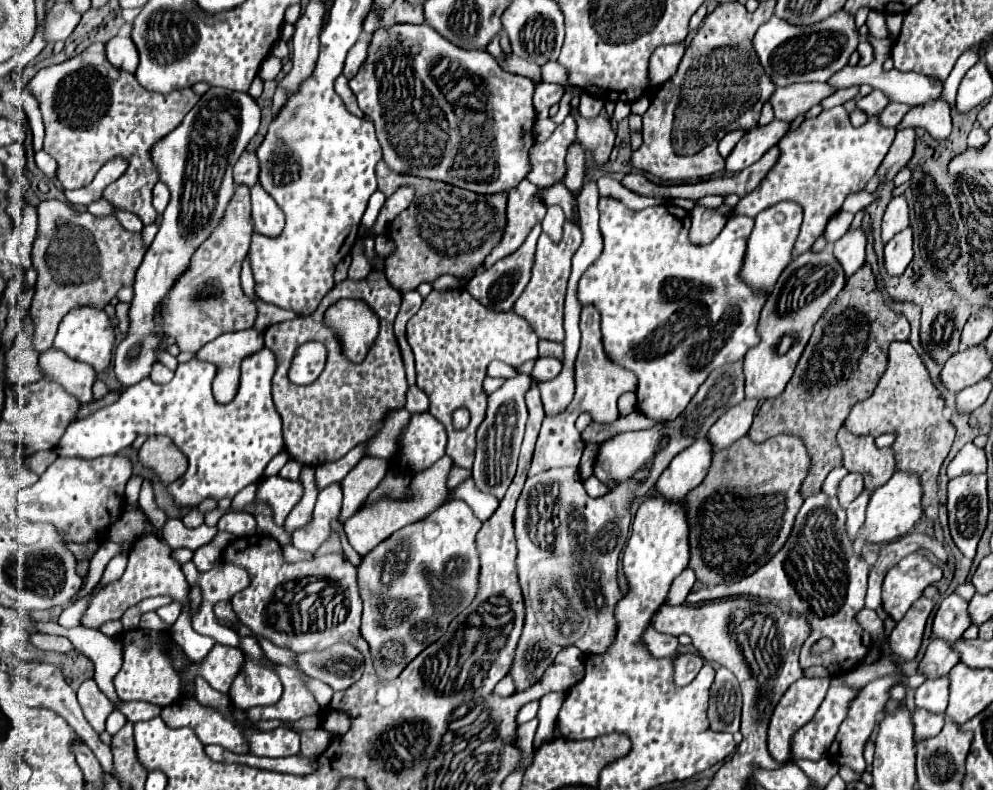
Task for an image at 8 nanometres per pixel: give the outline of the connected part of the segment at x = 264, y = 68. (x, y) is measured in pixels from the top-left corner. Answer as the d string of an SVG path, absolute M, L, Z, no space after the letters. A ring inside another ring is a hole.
M271 55L267 56L259 69L258 75L263 81L273 80L277 76L274 74L276 71L280 71L282 65L271 65Z

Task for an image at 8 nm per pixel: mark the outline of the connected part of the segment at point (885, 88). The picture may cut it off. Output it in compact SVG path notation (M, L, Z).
M868 34L867 41L875 49L875 61L867 67L845 67L841 71L837 71L833 75L833 79L827 81L827 85L833 85L835 89L845 89L845 87L855 87L855 85L871 85L873 89L881 89L889 101L897 101L897 103L907 103L911 107L915 105L925 105L929 101L935 101L941 93L941 81L935 81L935 79L929 79L925 75L919 75L919 73L903 73L903 71L883 71L883 61L890 56L892 43L889 39L878 39Z

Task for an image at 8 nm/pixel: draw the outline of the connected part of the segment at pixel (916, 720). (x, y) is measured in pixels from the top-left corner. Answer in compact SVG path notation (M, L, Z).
M919 709L913 713L913 725L915 725L915 741L925 741L929 737L935 737L945 723L945 715L933 715L925 709Z

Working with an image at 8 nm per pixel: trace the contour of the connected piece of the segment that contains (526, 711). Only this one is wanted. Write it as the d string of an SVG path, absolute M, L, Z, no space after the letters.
M537 701L535 703L527 703L525 707L521 707L521 711L517 713L517 723L521 725L521 723L531 721L537 715L537 709L539 709L539 703Z

